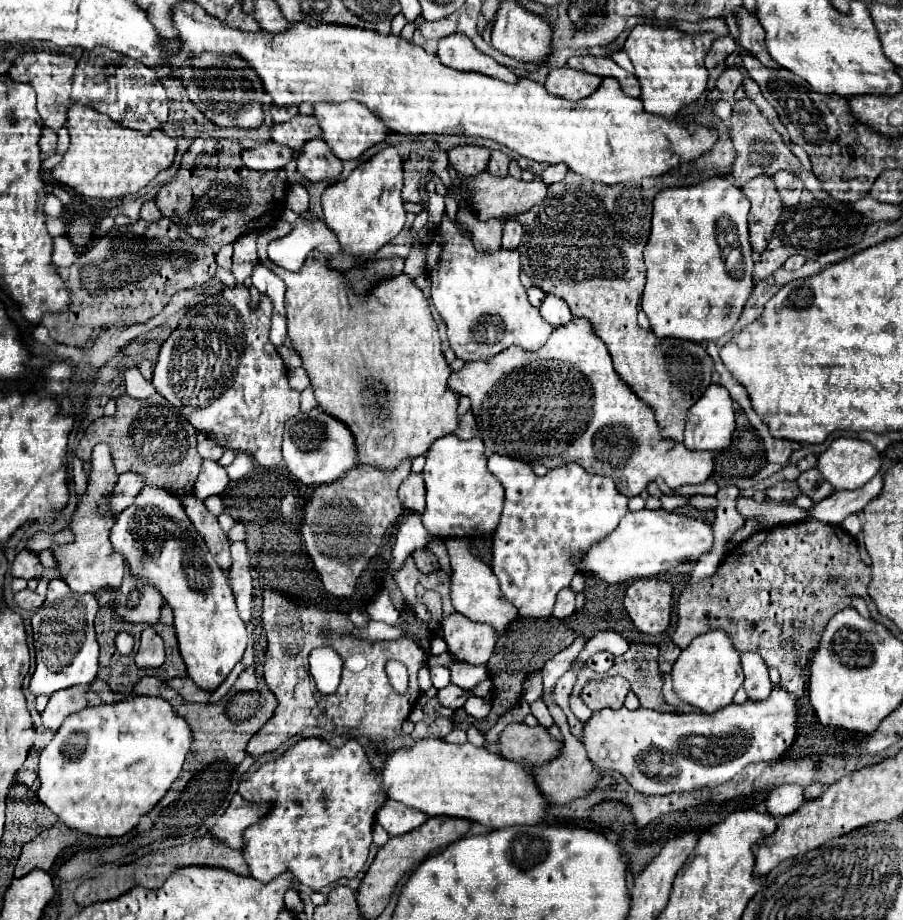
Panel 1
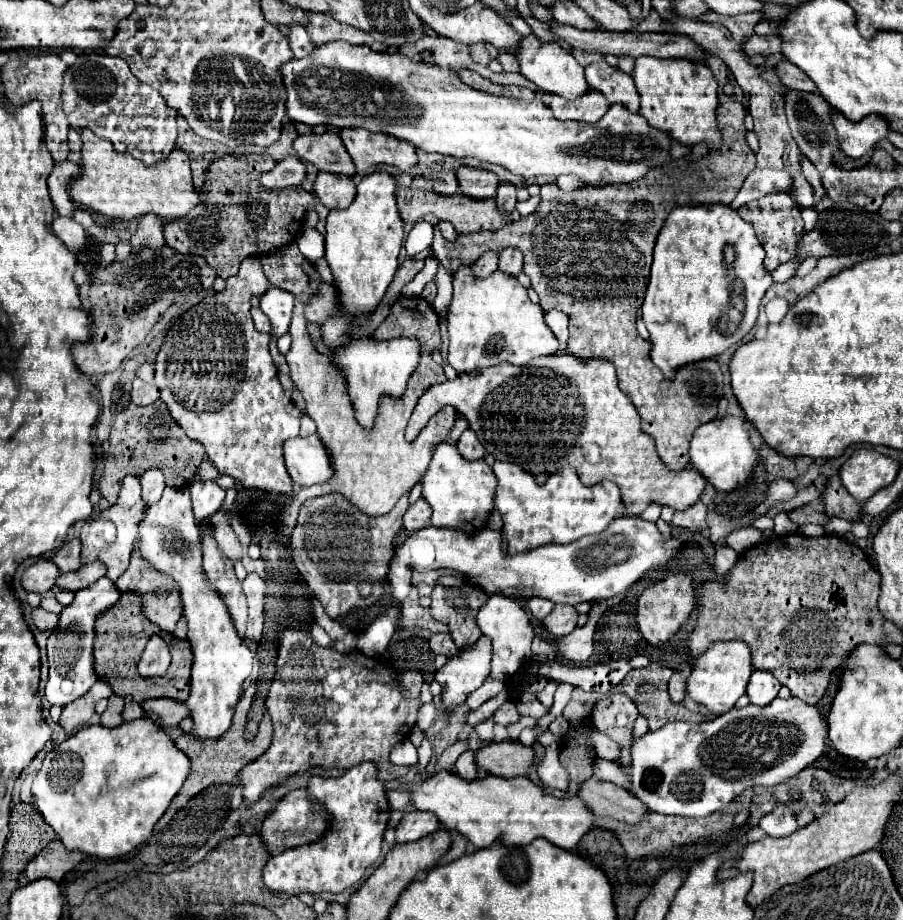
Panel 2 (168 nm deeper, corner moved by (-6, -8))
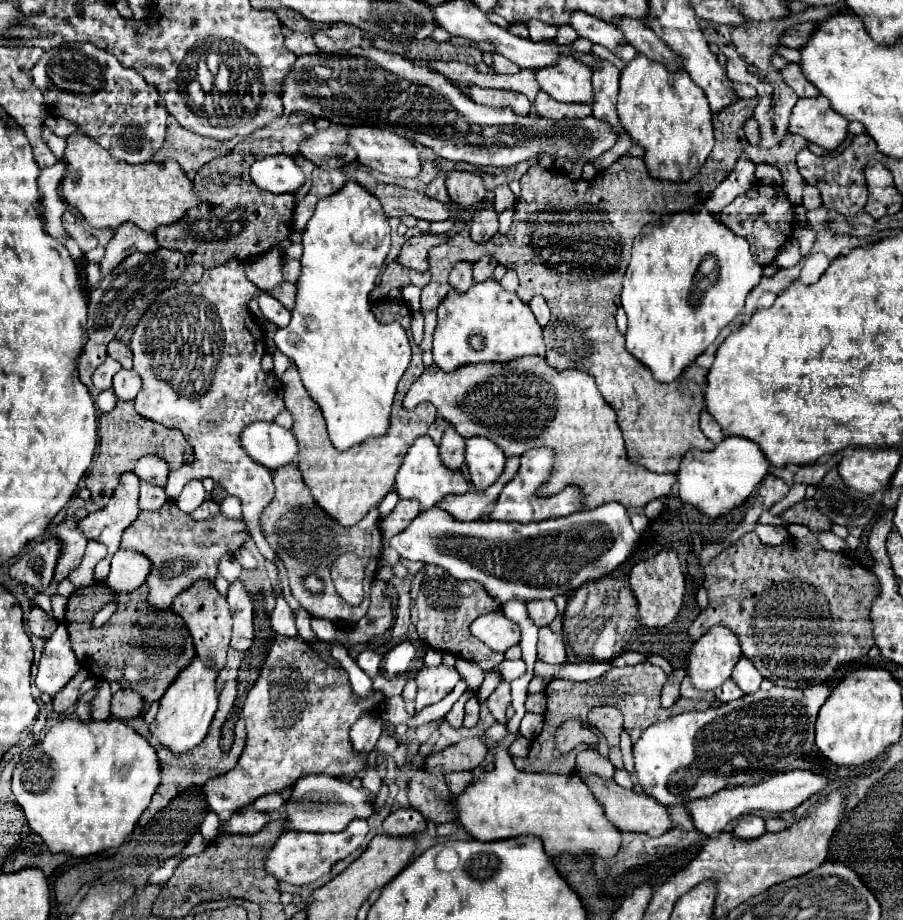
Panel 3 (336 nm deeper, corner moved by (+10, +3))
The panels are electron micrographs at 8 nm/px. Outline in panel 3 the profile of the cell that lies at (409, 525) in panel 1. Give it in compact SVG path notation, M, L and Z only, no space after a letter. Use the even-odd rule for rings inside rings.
M616 502L604 504L604 506L596 508L596 510L580 510L580 512L568 514L568 516L564 516L564 518L550 518L550 520L532 522L532 524L512 524L512 522L494 522L494 520L486 520L486 522L484 522L484 520L460 522L460 520L452 518L448 512L444 512L444 510L440 510L440 508L436 506L436 508L430 508L430 510L422 512L422 514L418 514L418 516L412 520L412 524L410 524L404 532L400 532L400 534L396 534L396 536L390 538L390 544L398 550L398 554L406 554L406 558L412 560L412 558L418 558L420 552L416 552L416 556L412 556L412 554L414 554L414 552L412 552L414 546L410 544L410 540L422 540L422 562L424 562L424 564L442 566L442 568L448 570L456 580L476 580L476 582L480 582L480 584L486 588L486 592L488 592L492 598L496 598L500 604L504 604L504 602L508 602L508 600L520 600L520 602L542 600L542 598L548 598L548 600L550 600L550 598L554 598L554 596L558 596L558 594L570 594L570 592L574 592L576 588L580 588L584 582L588 582L588 580L598 580L598 578L606 576L608 572L612 572L614 568L618 568L618 566L628 558L628 554L632 554L634 548L636 548L636 532L634 532L634 528L632 528L632 524L630 524L628 512L626 512L624 506L620 506L620 504L616 504Z

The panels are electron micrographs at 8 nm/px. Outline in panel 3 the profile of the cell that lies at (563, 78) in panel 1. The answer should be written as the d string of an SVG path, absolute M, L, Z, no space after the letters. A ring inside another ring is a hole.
M538 92L534 100L534 110L542 118L562 120L562 118L586 118L592 114L590 104L564 104L550 98L546 92Z

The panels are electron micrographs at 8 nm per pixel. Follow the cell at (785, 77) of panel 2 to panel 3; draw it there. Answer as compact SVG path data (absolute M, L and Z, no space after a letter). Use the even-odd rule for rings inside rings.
M788 64L784 70L782 70L782 76L786 80L786 84L798 94L798 96L818 96L820 92L814 88L814 84L810 84L810 80L800 72L800 66L798 64Z

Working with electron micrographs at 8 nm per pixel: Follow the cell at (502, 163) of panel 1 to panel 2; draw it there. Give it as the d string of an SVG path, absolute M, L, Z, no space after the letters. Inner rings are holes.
M500 183L496 193L496 203L504 211L514 211L516 205L516 187L512 183Z

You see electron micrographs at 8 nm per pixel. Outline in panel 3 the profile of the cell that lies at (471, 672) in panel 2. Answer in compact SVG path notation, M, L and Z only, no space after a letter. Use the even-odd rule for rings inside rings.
M438 666L438 668L422 668L416 674L416 684L418 684L418 694L416 694L416 712L420 712L426 706L432 706L440 702L444 696L448 696L454 686L458 684L460 676L456 668L448 666Z

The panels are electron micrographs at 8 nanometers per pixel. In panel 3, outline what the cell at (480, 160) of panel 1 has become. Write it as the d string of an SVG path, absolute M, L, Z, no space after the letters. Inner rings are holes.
M452 170L446 176L446 188L448 188L452 202L460 204L462 208L470 208L486 198L486 188L478 172Z

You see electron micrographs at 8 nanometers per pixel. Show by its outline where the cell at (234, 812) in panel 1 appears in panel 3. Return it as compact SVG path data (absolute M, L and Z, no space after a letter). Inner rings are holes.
M310 774L298 780L292 798L286 802L288 828L298 832L342 832L352 820L368 820L374 814L374 796L364 788L354 788L342 778Z

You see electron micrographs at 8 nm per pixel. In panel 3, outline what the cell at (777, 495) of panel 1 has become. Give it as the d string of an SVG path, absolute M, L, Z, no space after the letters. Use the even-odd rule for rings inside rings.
M802 500L794 508L788 508L782 518L786 518L790 524L804 524L812 532L828 532L832 528L832 522L816 508L814 500Z

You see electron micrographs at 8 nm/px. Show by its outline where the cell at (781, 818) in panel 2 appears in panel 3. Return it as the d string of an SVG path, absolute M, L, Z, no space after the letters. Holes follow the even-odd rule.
M744 816L736 822L734 830L732 830L732 836L736 840L754 840L754 838L760 838L764 834L764 820L760 816Z

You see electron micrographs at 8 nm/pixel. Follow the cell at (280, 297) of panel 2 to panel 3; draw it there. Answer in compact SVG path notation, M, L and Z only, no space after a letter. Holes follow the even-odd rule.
M260 292L258 304L260 304L262 314L264 314L272 324L276 324L278 328L286 328L286 326L288 326L288 322L290 322L290 310L286 310L276 298L272 298L272 296L266 294L266 292Z

